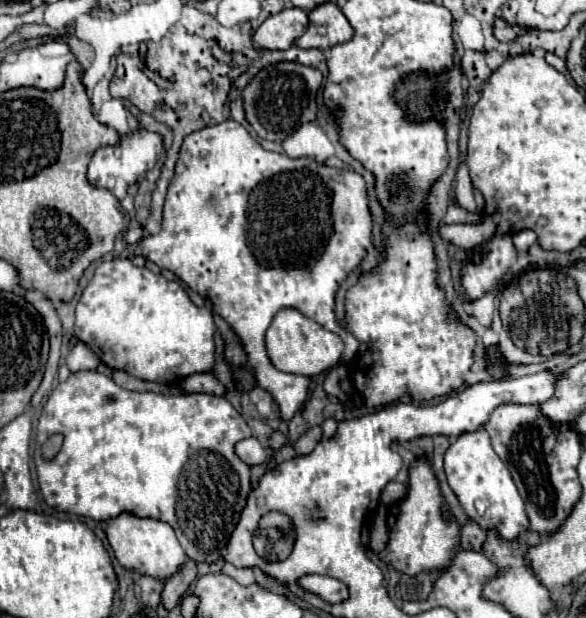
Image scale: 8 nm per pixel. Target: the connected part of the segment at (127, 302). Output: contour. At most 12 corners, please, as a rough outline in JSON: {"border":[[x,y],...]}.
{"border":[[103,261],[75,337],[171,383],[213,369],[215,323],[177,281]]}

